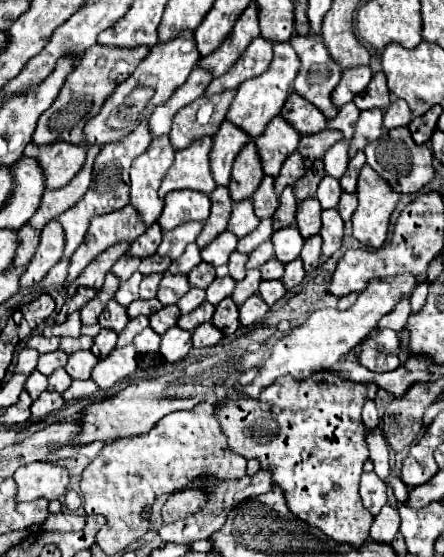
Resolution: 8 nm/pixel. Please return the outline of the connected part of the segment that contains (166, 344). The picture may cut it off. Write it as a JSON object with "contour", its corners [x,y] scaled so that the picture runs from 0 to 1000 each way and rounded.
{"contour":[[[385,589],[381,596],[367,600],[363,610],[363,636],[372,639],[376,650],[399,650],[412,639],[421,639],[421,632],[435,625],[430,618],[430,600],[421,592],[408,589]]]}

